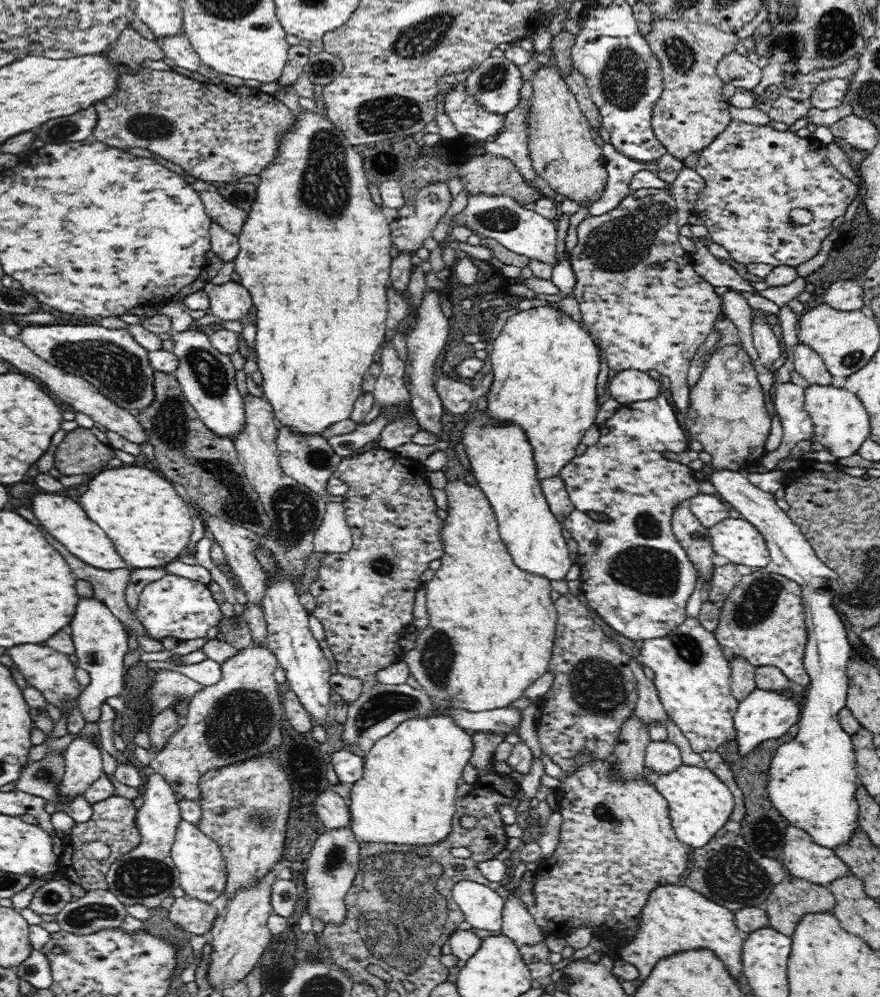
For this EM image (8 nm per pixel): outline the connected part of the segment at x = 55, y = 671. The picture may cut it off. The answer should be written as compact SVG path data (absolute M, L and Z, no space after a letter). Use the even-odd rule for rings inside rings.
M22 644L22 646L10 648L8 656L16 662L18 670L24 674L24 678L26 678L24 682L30 682L28 685L38 689L46 697L46 702L57 706L61 712L68 712L68 732L72 734L80 732L87 723L77 705L77 698L82 692L80 691L82 687L74 677L76 667L68 660L68 655L48 648L48 646L40 646L40 644ZM66 708L70 708L70 710L66 710Z

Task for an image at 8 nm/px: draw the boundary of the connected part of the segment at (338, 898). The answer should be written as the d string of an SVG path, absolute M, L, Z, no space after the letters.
M342 827L337 829L326 830L324 833L320 833L318 838L315 840L314 845L311 849L311 854L308 859L308 869L306 870L306 893L308 893L308 913L312 919L321 919L326 923L336 923L340 926L340 923L346 918L346 906L344 899L347 896L348 890L354 883L355 876L358 873L360 863L360 848L361 842L356 839L354 831L350 827Z

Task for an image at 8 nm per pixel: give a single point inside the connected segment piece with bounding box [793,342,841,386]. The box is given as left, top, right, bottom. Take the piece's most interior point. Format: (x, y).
(808, 363)

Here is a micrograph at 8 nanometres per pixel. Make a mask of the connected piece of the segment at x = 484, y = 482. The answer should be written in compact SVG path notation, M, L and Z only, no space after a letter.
M486 411L478 412L462 428L461 442L477 479L496 515L499 534L520 569L551 580L565 579L574 563L562 536L560 522L550 511L536 470L535 451L518 424L495 422Z

